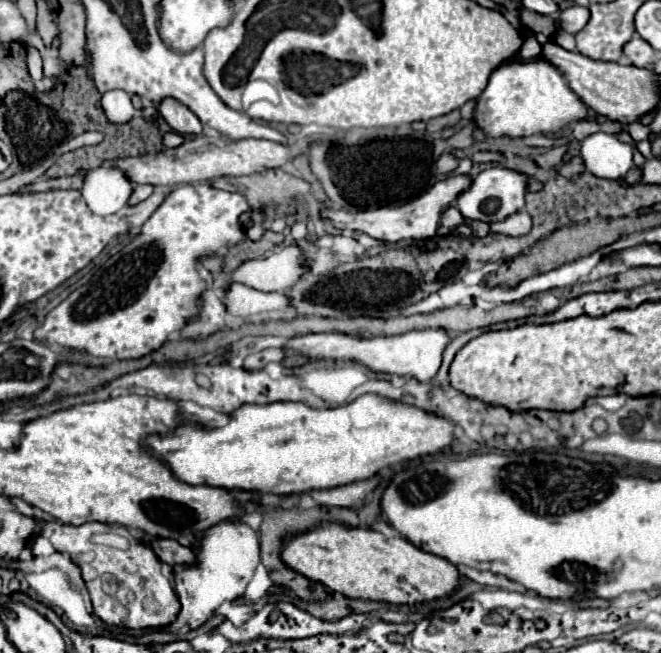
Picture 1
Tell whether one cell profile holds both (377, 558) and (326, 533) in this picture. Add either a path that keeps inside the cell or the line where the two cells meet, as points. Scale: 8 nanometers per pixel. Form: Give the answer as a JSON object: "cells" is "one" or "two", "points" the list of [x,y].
{"cells":"one","points":[[352,542]]}

